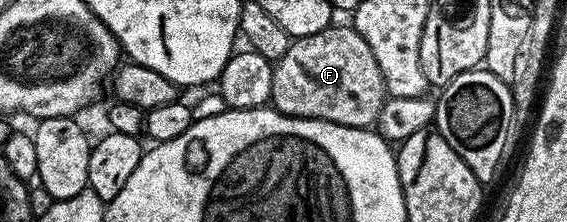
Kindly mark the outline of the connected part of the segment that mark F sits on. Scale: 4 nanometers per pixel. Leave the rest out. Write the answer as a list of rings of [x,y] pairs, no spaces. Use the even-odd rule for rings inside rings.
[[[329,27],[320,34],[299,36],[273,67],[269,103],[289,116],[370,128],[388,99],[376,54],[355,28]]]

